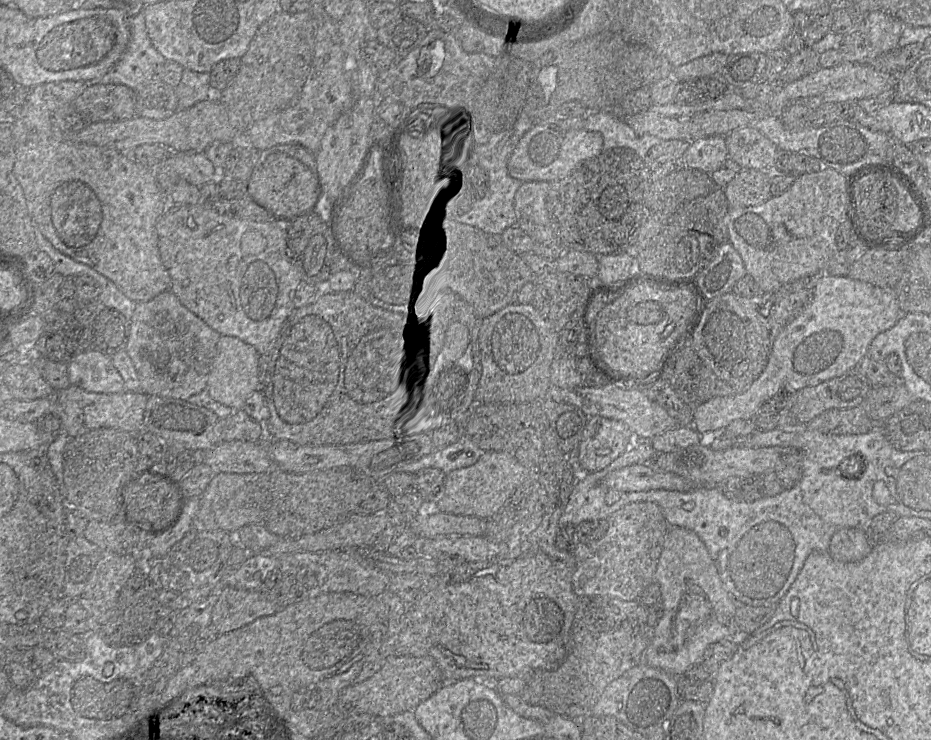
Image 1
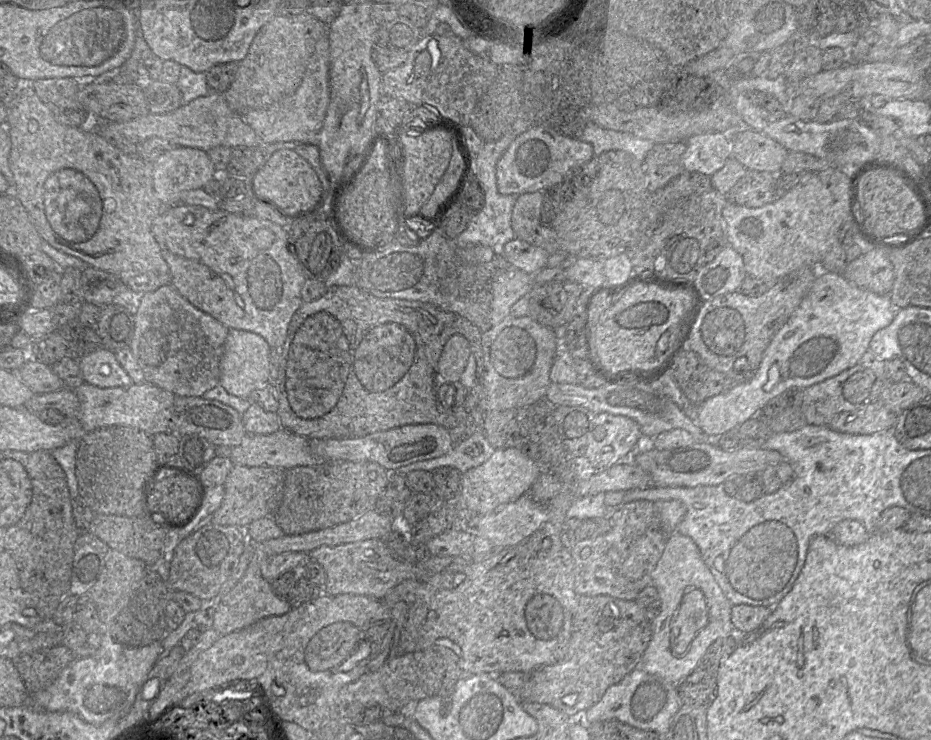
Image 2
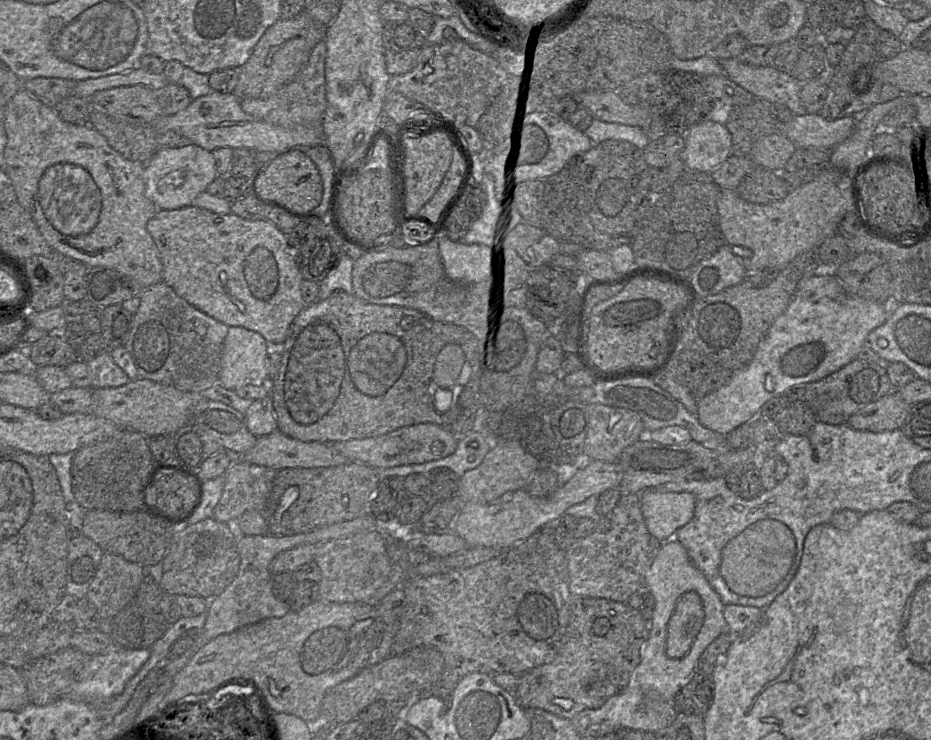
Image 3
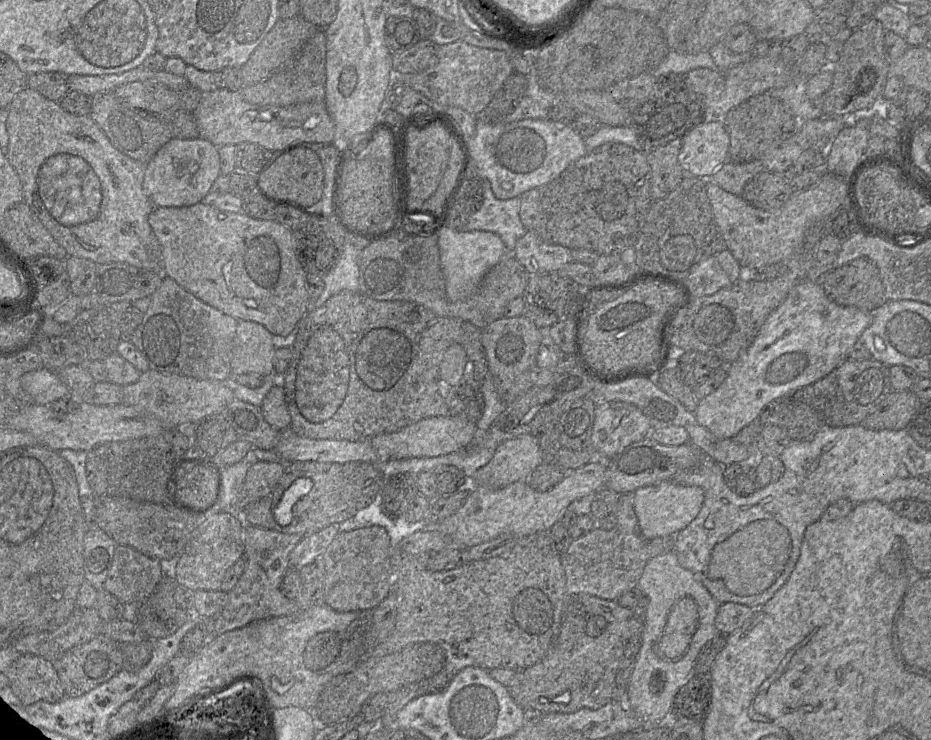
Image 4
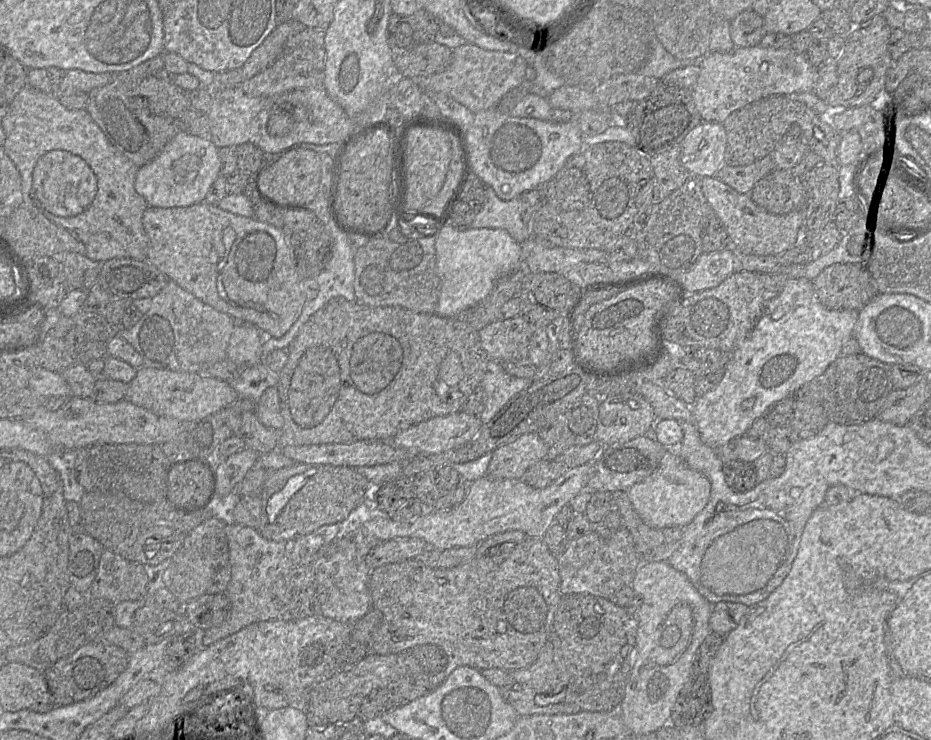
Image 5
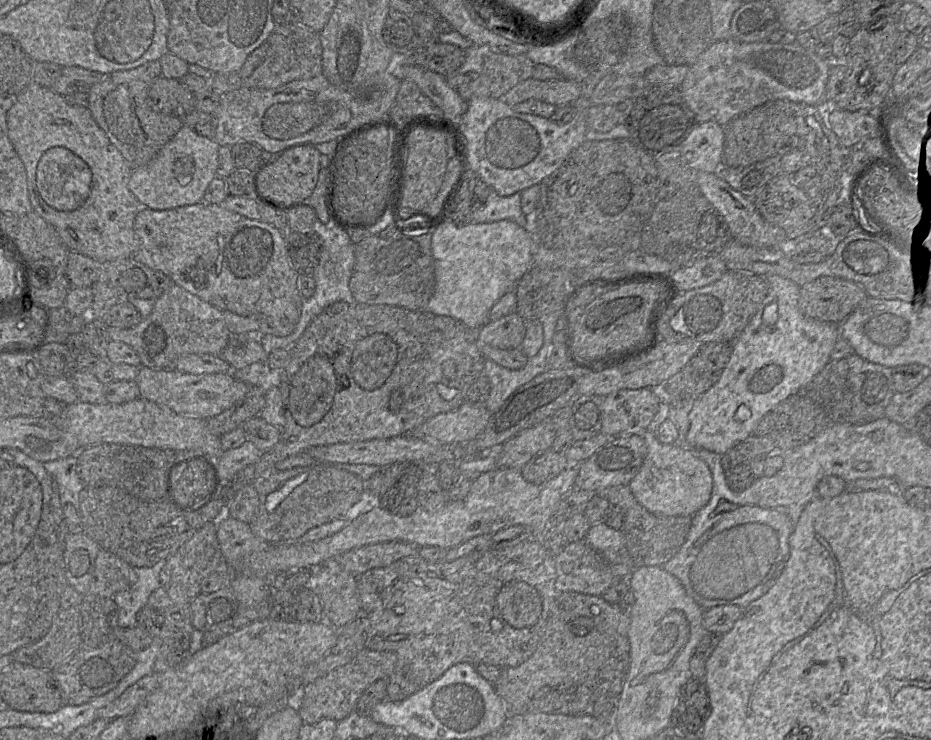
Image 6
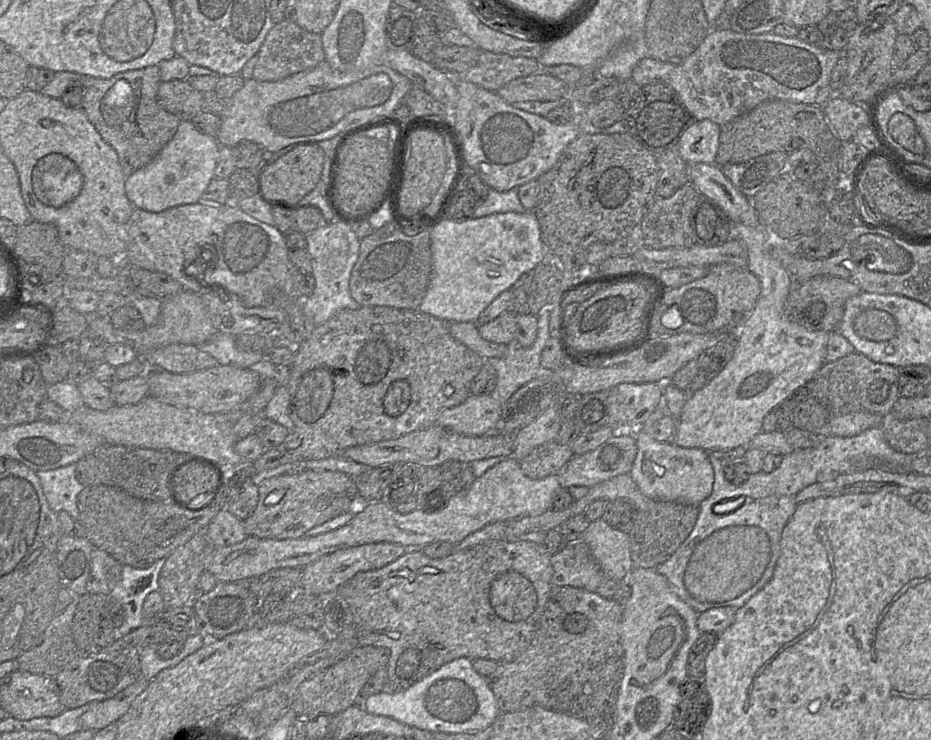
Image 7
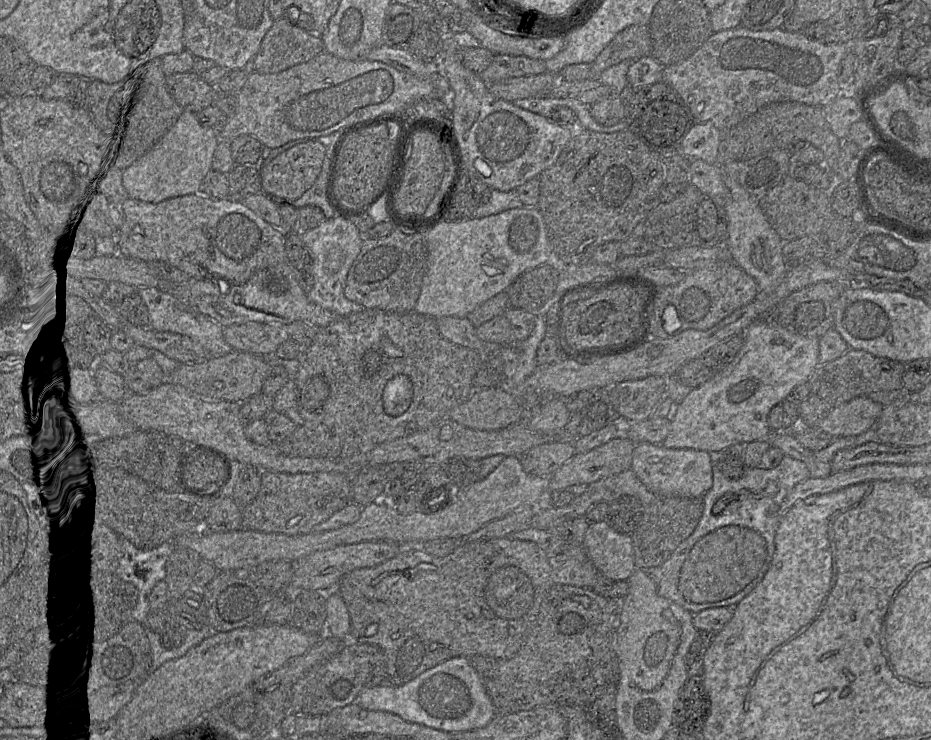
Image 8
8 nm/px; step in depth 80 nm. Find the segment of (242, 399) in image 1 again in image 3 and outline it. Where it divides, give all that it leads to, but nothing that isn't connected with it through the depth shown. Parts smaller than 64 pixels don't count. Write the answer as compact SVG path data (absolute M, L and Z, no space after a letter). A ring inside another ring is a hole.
M230 327L222 355L218 383L237 391L246 385L263 385L268 376L269 344L257 332Z

